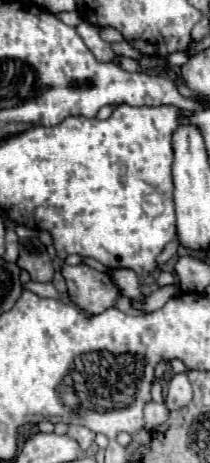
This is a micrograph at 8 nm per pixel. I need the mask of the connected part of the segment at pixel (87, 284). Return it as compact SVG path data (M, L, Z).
M86 264L62 266L62 276L68 284L68 294L86 314L100 314L114 306L120 290L106 272L98 272Z

